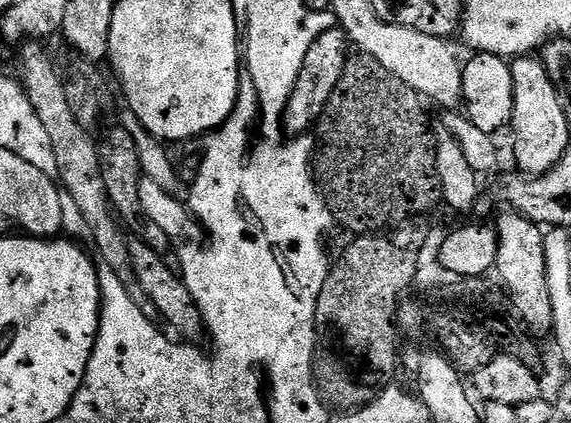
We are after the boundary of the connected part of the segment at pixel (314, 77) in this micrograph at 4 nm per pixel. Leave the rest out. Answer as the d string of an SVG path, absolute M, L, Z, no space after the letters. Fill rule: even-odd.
M338 25L321 33L321 37L317 37L317 41L309 45L309 53L305 53L305 61L301 61L301 73L293 85L283 114L283 129L288 136L298 137L308 134L322 119L329 97L333 97L333 89L337 89L341 77L349 66L347 47L349 48L347 35Z

